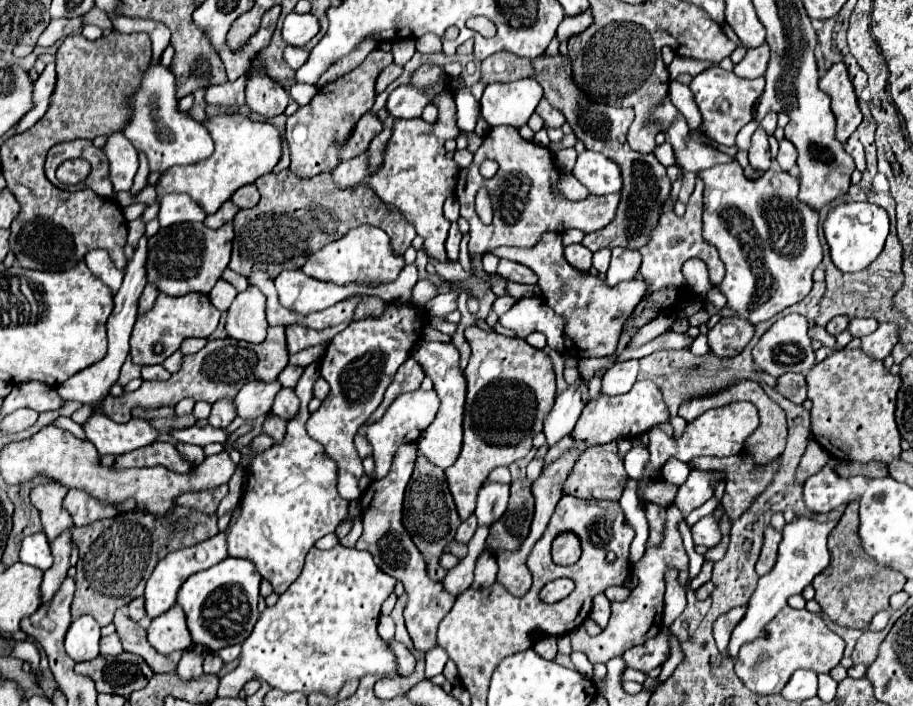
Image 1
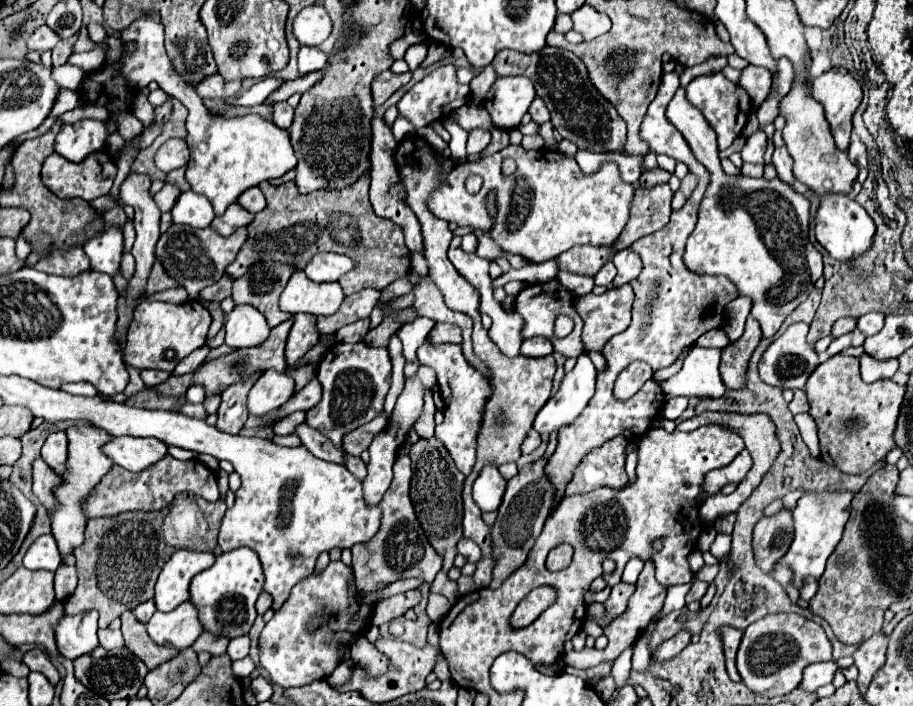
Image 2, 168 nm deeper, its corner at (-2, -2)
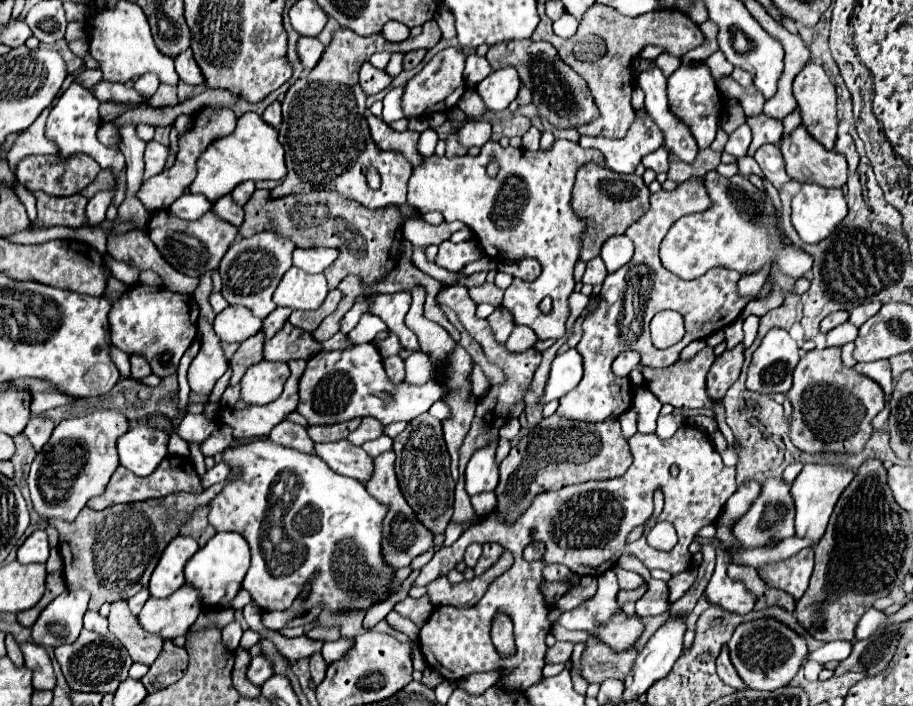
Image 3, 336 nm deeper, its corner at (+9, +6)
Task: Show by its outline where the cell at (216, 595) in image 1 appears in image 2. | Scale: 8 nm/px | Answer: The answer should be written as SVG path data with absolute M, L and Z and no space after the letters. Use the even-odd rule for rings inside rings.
M236 548L228 554L220 554L216 564L200 574L196 574L190 582L190 602L196 606L200 624L206 632L224 638L246 636L256 620L256 600L264 586L264 570L254 550Z

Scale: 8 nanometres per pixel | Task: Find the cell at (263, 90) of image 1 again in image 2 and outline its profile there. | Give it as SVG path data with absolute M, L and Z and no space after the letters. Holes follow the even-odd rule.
M274 102L272 104L274 110L274 124L280 128L288 128L292 124L294 118L294 108L288 102Z

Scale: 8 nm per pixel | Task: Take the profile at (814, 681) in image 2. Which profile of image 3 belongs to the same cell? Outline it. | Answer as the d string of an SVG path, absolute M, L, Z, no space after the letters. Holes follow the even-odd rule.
M835 640L835 642L827 642L823 644L819 650L811 652L809 654L809 660L815 660L815 662L829 662L829 660L845 660L853 650L853 644L847 642L847 640Z

